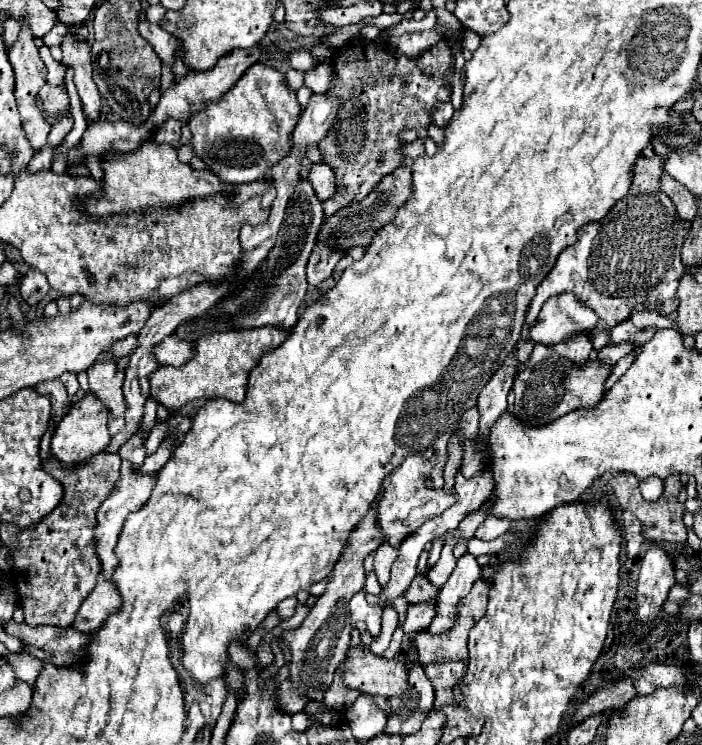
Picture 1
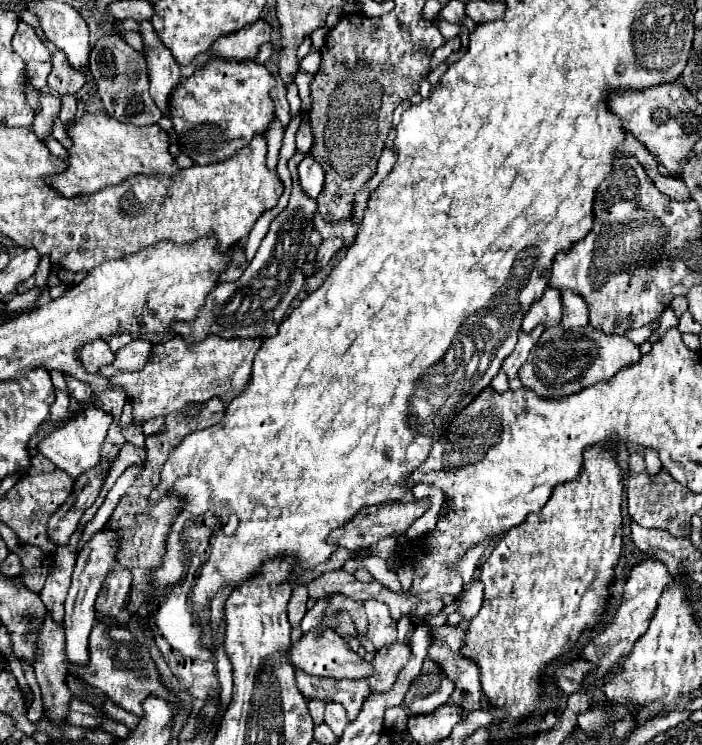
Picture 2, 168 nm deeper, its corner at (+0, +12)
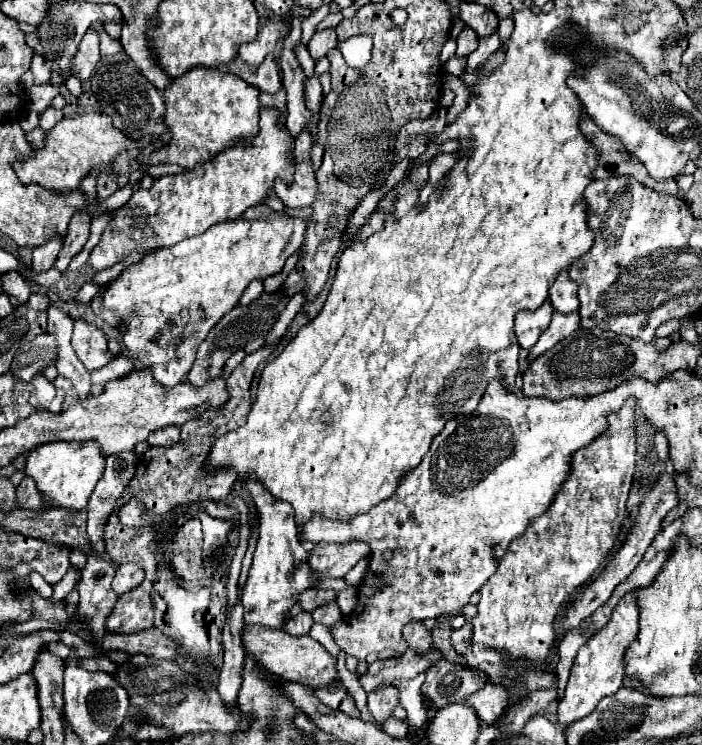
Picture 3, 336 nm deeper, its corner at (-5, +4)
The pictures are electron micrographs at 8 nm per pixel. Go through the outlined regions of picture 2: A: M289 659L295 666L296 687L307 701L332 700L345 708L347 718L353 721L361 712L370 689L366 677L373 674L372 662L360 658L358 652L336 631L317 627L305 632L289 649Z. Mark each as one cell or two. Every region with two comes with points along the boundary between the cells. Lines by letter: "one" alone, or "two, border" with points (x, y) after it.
A: two, border (295, 669), (298, 668), (312, 675), (335, 677), (338, 679), (342, 677), (364, 679)

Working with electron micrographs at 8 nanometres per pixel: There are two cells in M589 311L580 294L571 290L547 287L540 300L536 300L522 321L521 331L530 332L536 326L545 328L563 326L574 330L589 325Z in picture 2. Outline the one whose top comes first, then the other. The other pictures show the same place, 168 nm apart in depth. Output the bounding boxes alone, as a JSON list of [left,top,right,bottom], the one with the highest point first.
[[521,287,563,332],[560,290,589,330]]

